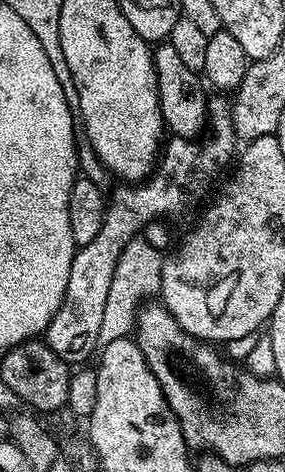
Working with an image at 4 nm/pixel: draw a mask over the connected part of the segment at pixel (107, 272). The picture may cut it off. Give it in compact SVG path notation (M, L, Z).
M215 95L210 98L209 129L212 129L212 133L206 134L207 142L198 145L198 140L172 136L162 146L161 160L156 164L151 176L138 183L120 184L110 194L110 204L101 223L101 231L97 231L97 239L93 239L93 243L78 246L71 264L63 306L53 315L45 330L47 345L60 359L66 361L68 366L79 367L90 362L87 360L91 356L92 360L100 348L101 318L105 315L105 303L117 281L119 256L123 248L151 221L172 219L171 217L178 213L185 212L190 205L197 204L210 191L211 184L219 177L219 172L227 164L232 164L237 153L235 118L232 102L223 97L226 96Z

